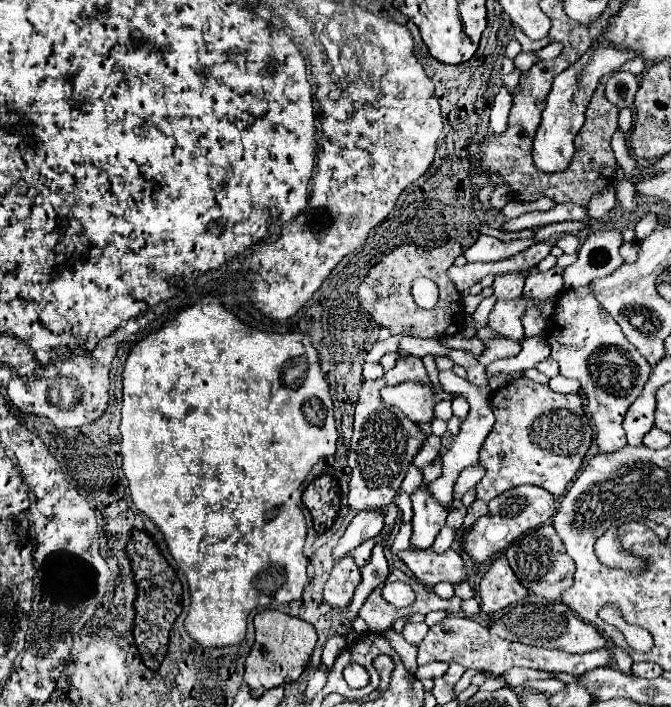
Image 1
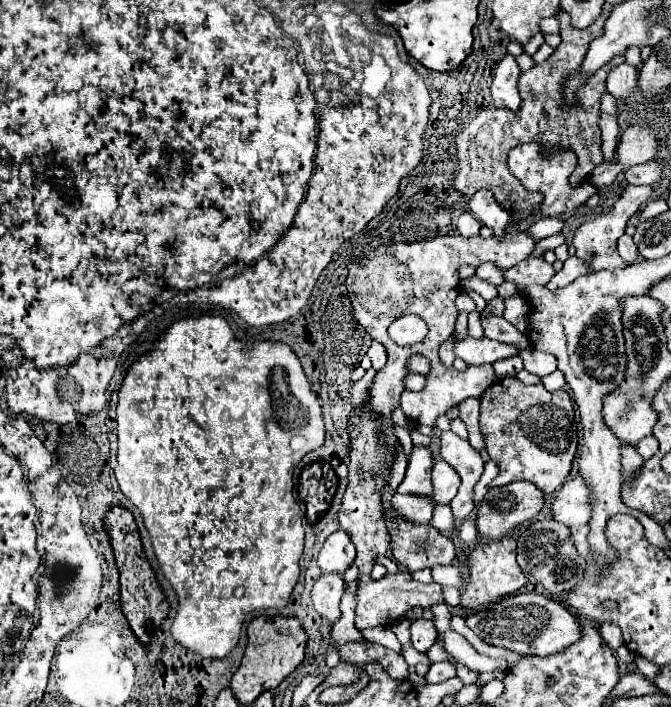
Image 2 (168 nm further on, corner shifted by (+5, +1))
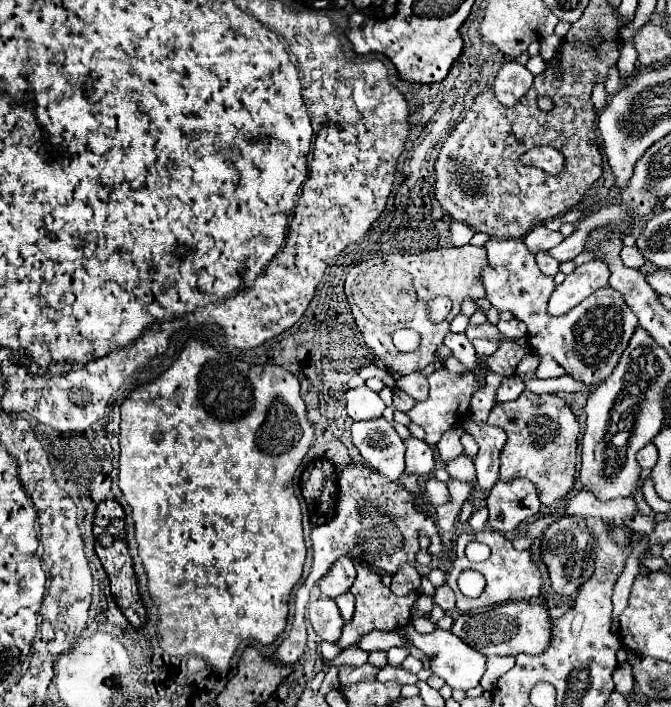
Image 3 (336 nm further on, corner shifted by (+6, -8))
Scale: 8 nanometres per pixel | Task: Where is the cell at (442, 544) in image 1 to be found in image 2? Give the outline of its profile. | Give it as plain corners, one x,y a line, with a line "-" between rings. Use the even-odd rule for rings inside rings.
437,504
435,510
433,510
433,518
431,518
429,524
431,524
431,526
437,526
437,530
439,530
441,534
453,530
455,520
453,520
453,516
451,516
451,508

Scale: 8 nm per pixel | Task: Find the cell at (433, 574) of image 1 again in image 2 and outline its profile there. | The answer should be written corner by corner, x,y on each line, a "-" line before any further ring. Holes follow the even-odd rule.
387,518
387,526
391,532
391,552
393,558
407,568
409,572
417,572
423,568
449,566
455,560
455,546
449,538
441,536
433,526
415,526
409,522
395,522
395,518

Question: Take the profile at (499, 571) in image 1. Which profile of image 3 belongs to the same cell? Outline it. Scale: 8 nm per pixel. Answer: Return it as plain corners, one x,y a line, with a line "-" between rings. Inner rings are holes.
484,529
484,531
478,531
478,533
462,533
456,541
456,559
452,561
452,571
448,573
448,581
446,581
452,591
456,593
456,607
460,609
460,613
470,613
472,609
478,609
478,607
486,607
486,605
494,605
494,603
506,603
506,601
530,601
532,597
538,597
540,591
542,591
542,573
538,569
536,563
532,563
532,553
530,551
516,551
512,547
512,543
498,531
494,529
-
468,541
482,541
490,547
490,557
482,563
472,563
468,561
468,557
464,555
464,549
466,549
466,543
-
464,569
476,569
480,571
484,577
486,577
486,587
484,587
484,593
478,597
478,599
468,599
462,595
462,591
458,589
458,575
464,571

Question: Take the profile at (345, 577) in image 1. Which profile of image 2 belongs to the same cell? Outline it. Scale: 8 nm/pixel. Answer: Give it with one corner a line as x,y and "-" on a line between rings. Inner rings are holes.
323,574
315,582
313,592
311,592
315,610
329,622
337,622
341,616
339,602
341,602
343,592
345,592
345,580
341,574

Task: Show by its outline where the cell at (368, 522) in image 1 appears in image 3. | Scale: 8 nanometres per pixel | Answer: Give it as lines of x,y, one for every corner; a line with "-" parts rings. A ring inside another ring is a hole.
348,557
338,559
332,565
332,571
320,581
320,591
322,591
324,597
336,599
336,597
340,597
342,593
346,593
352,587
354,579
356,579
354,561
348,559

